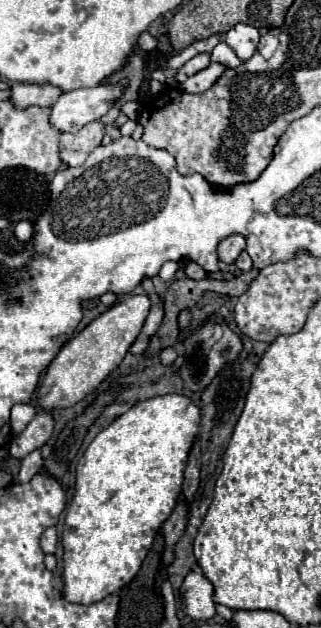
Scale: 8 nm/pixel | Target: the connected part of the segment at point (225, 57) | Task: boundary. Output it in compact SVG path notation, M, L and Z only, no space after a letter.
M220 39L218 45L212 49L212 61L214 63L222 63L224 67L238 67L242 61L236 57L234 49L224 41Z

